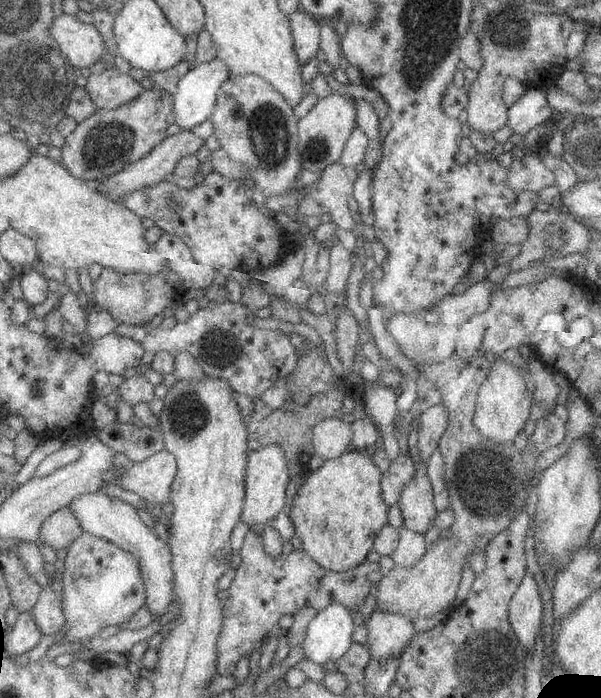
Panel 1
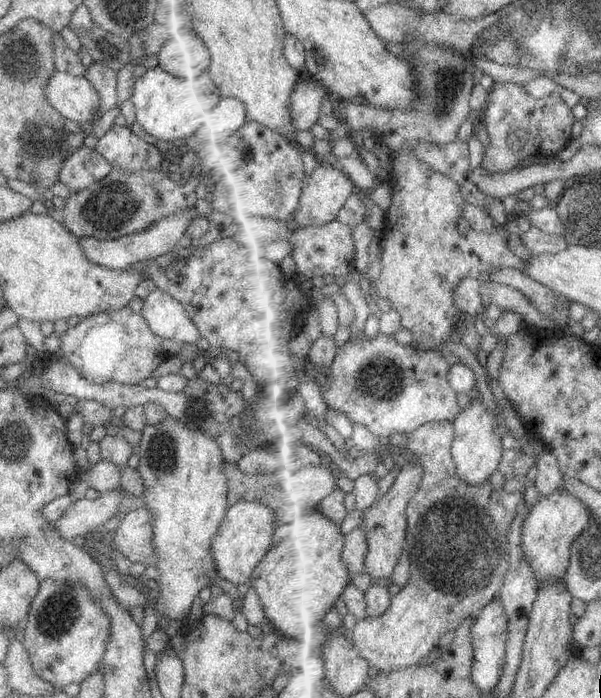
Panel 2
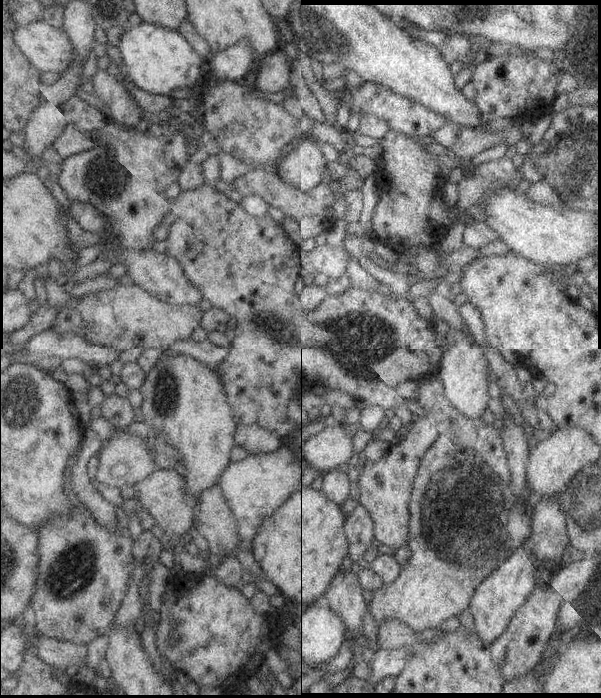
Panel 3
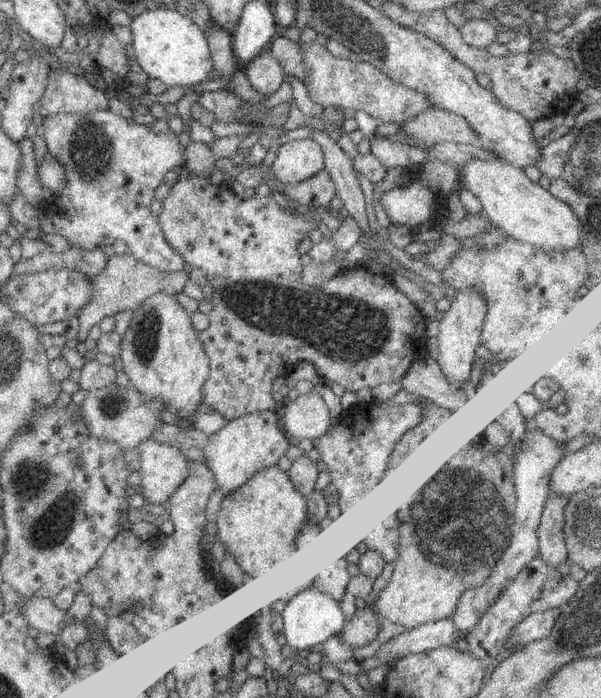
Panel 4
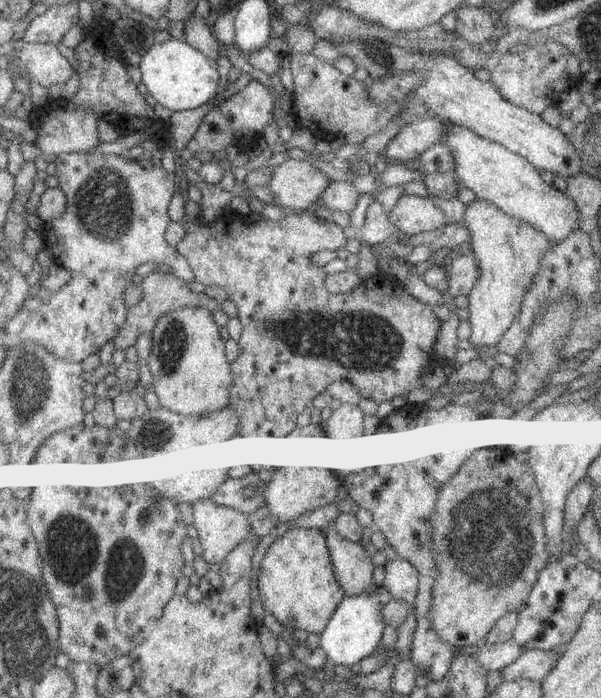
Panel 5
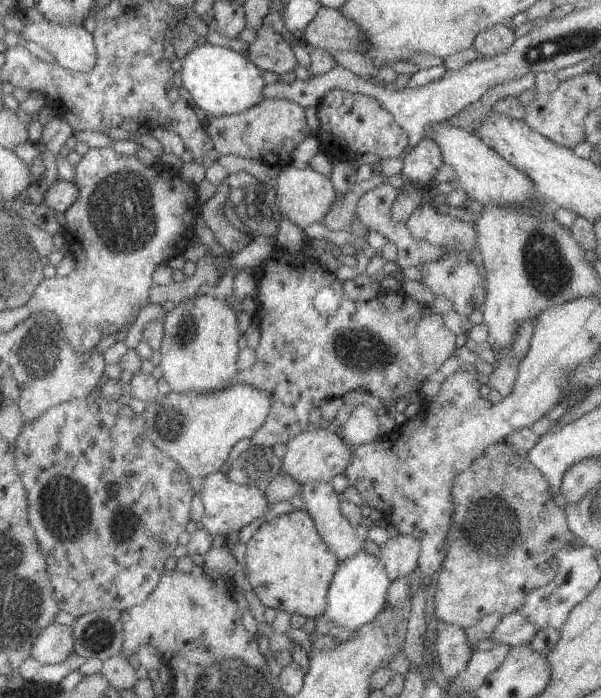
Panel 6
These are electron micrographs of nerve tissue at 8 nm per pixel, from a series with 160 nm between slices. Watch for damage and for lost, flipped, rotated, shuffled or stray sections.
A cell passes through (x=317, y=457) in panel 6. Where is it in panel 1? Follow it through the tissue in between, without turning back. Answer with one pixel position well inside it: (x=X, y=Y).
(x=268, y=473)

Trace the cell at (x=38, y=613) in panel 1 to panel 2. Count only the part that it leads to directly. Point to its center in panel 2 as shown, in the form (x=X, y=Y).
(x=22, y=678)

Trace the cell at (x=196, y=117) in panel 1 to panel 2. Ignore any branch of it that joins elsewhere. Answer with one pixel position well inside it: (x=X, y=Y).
(x=230, y=114)

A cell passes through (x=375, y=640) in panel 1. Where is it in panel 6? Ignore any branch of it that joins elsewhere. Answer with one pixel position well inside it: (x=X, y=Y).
(x=323, y=503)

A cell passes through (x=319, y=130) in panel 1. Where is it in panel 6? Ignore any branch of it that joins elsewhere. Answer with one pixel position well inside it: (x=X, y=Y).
(x=306, y=197)

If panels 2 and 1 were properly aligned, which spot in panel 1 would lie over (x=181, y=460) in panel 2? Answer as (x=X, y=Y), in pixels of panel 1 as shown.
(x=210, y=399)

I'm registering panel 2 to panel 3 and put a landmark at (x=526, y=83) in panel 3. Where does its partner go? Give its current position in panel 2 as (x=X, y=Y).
(x=547, y=124)

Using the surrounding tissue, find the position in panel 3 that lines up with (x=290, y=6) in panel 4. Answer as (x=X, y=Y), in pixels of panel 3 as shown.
(x=281, y=16)

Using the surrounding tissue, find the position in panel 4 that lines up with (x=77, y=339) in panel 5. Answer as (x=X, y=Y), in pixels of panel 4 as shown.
(x=57, y=305)

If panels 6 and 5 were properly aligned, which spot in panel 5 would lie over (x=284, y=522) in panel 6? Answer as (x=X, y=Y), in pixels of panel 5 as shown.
(x=290, y=546)

